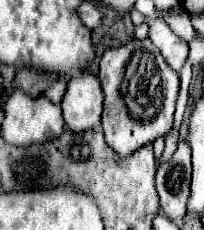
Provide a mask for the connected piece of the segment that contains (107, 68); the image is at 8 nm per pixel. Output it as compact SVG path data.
M129 40L119 48L105 50L99 80L105 94L105 110L101 120L105 140L119 156L131 156L141 146L153 144L171 130L179 92L179 74L165 64L151 40Z

